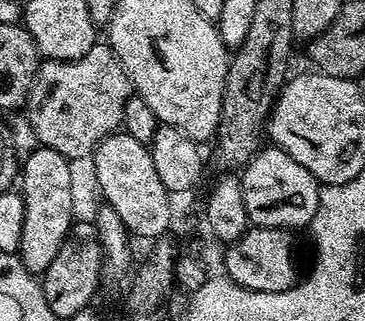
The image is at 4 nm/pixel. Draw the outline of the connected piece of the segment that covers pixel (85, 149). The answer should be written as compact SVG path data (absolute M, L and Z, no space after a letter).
M97 41L85 57L73 61L57 61L48 59L40 62L37 73L31 82L31 88L27 94L25 112L31 122L31 131L36 135L38 142L49 149L57 149L69 161L94 156L95 146L107 135L116 134L120 130L123 114L125 113L125 101L129 101L133 94L133 88L121 61L111 52L106 42Z

